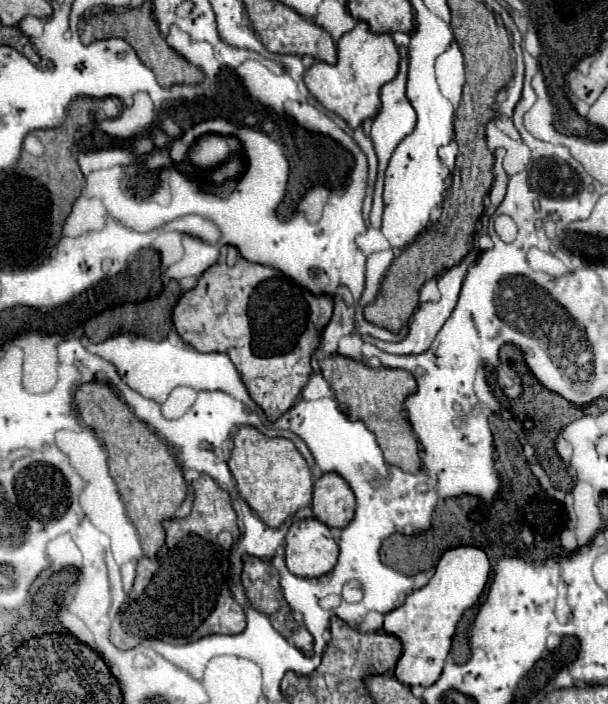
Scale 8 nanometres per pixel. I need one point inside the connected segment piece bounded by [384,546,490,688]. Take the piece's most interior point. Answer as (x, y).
(425, 623)

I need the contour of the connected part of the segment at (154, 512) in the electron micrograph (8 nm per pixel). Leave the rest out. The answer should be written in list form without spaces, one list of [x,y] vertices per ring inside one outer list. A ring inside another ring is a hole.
[[[90,382],[78,390],[78,412],[96,436],[106,444],[110,454],[110,474],[118,486],[126,514],[138,530],[140,544],[146,556],[156,556],[164,544],[162,520],[174,518],[174,512],[186,498],[186,482],[182,468],[170,454],[166,442],[156,436],[142,420],[130,412],[128,404],[120,402],[108,384]]]

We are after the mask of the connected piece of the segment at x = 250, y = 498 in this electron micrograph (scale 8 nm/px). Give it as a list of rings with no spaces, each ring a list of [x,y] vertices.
[[[242,426],[234,436],[228,468],[240,496],[270,528],[282,526],[300,508],[312,502],[312,474],[296,446],[286,438],[268,438],[252,426]]]

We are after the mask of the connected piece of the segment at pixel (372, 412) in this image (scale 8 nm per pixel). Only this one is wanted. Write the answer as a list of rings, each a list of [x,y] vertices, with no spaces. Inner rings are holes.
[[[332,354],[320,362],[322,376],[330,384],[336,400],[340,400],[340,408],[344,408],[344,414],[350,420],[364,420],[366,428],[376,436],[376,442],[380,444],[384,452],[386,464],[398,466],[404,472],[420,472],[420,450],[418,440],[412,432],[412,426],[402,416],[402,404],[404,400],[416,392],[416,380],[406,370],[394,370],[394,368],[368,368],[364,362]]]

